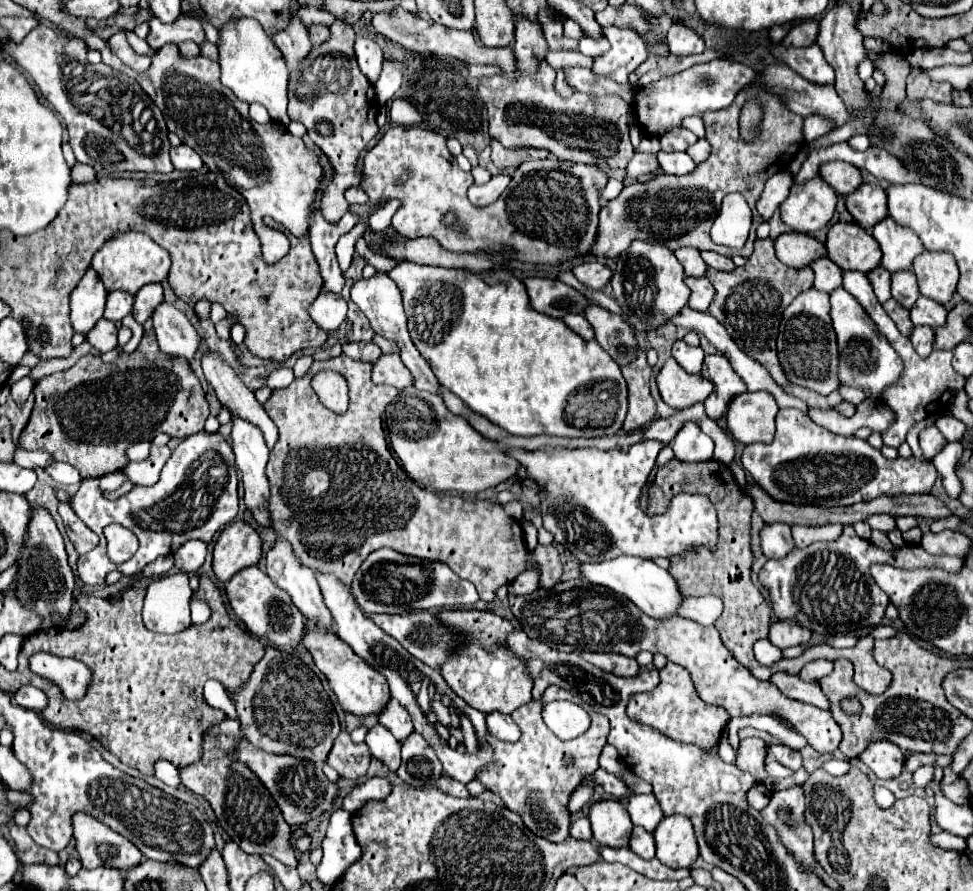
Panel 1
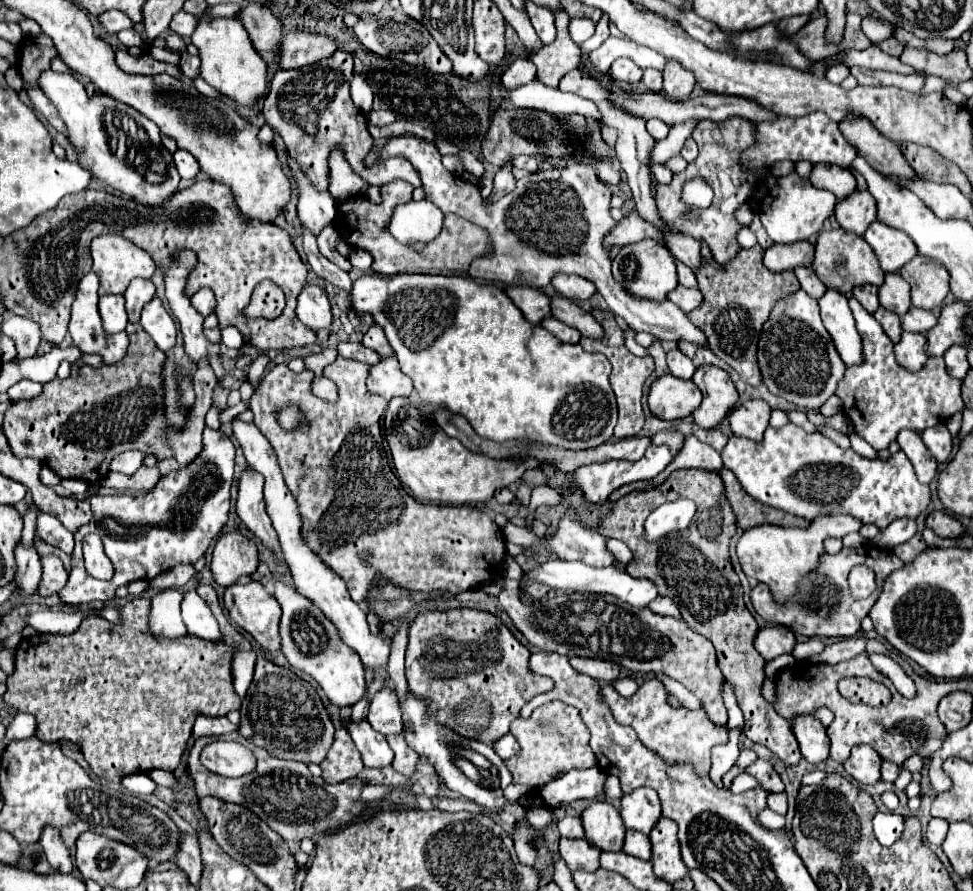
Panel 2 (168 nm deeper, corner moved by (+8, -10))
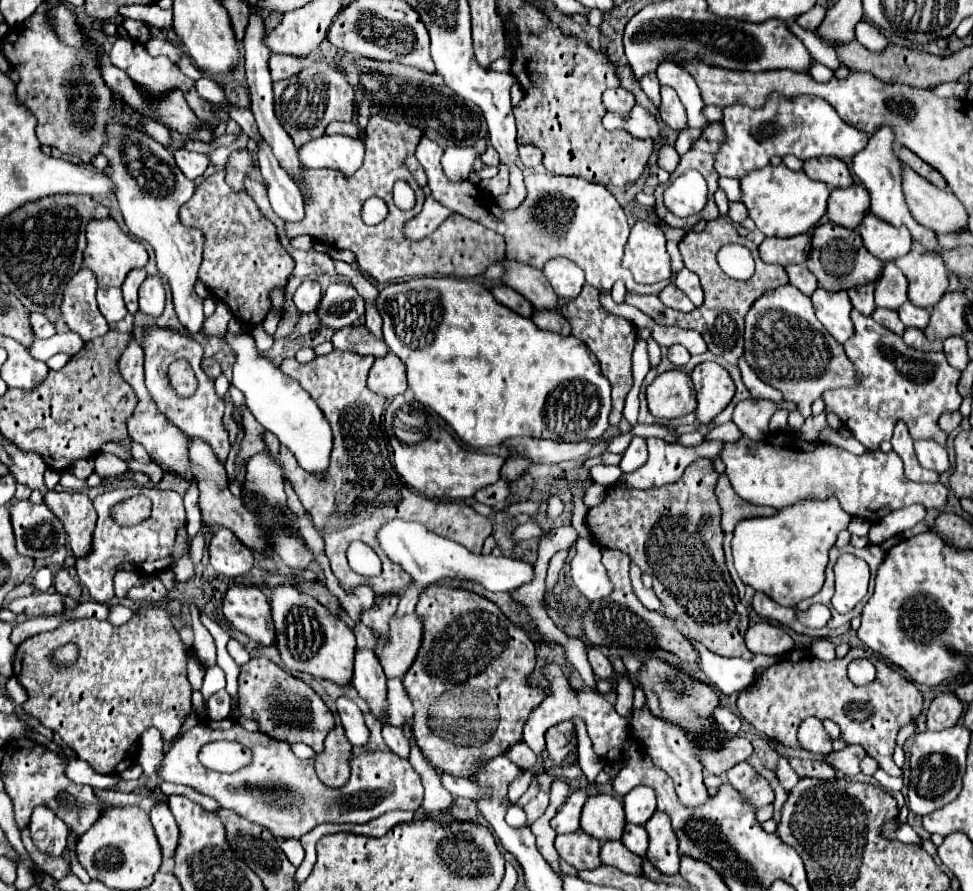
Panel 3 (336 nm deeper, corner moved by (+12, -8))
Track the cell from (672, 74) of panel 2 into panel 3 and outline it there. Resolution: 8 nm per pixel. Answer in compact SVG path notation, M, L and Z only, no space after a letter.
M670 86L660 88L662 104L660 104L660 116L662 120L674 128L674 130L684 130L686 128L686 110L684 104L678 100L678 94Z

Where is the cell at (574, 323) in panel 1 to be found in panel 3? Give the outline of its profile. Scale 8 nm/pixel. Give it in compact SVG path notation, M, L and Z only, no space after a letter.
M534 310L532 322L540 328L540 330L548 330L548 332L556 332L562 336L570 334L570 324L568 320L556 312L556 310Z

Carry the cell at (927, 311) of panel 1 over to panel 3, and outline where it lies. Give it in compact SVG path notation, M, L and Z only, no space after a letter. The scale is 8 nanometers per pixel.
M910 302L902 304L902 308L898 310L898 316L900 316L904 326L914 326L914 328L920 328L920 330L924 330L928 320L930 320L930 312L926 308L918 308Z

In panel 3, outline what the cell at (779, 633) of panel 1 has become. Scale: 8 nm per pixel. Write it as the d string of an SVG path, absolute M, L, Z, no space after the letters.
M758 622L748 628L746 646L752 654L782 656L794 648L794 640L780 626L774 626L768 622Z

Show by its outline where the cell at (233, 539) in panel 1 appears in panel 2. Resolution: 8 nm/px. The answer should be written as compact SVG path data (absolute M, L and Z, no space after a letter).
M222 534L216 542L210 568L220 586L230 586L258 568L258 548L242 534Z

